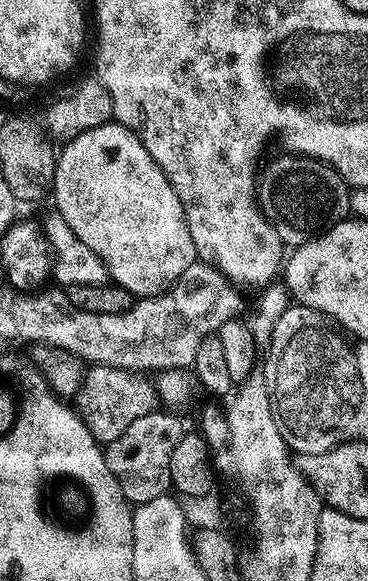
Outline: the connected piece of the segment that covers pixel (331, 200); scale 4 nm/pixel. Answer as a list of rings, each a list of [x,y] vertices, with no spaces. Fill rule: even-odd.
[[[280,154],[277,160],[268,164],[268,169],[258,176],[258,203],[265,216],[276,225],[276,232],[285,245],[305,244],[317,234],[328,231],[336,224],[343,224],[352,212],[352,192],[348,183],[322,160],[313,160],[311,156]]]

